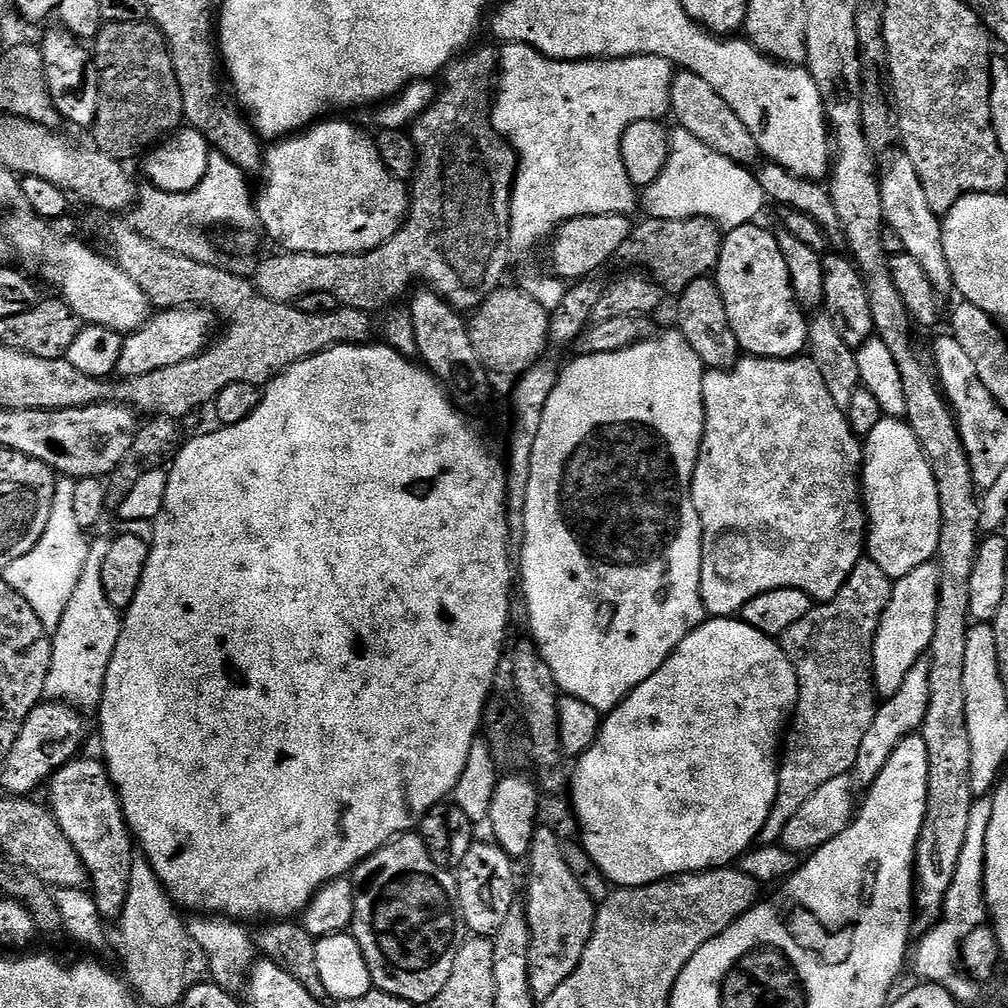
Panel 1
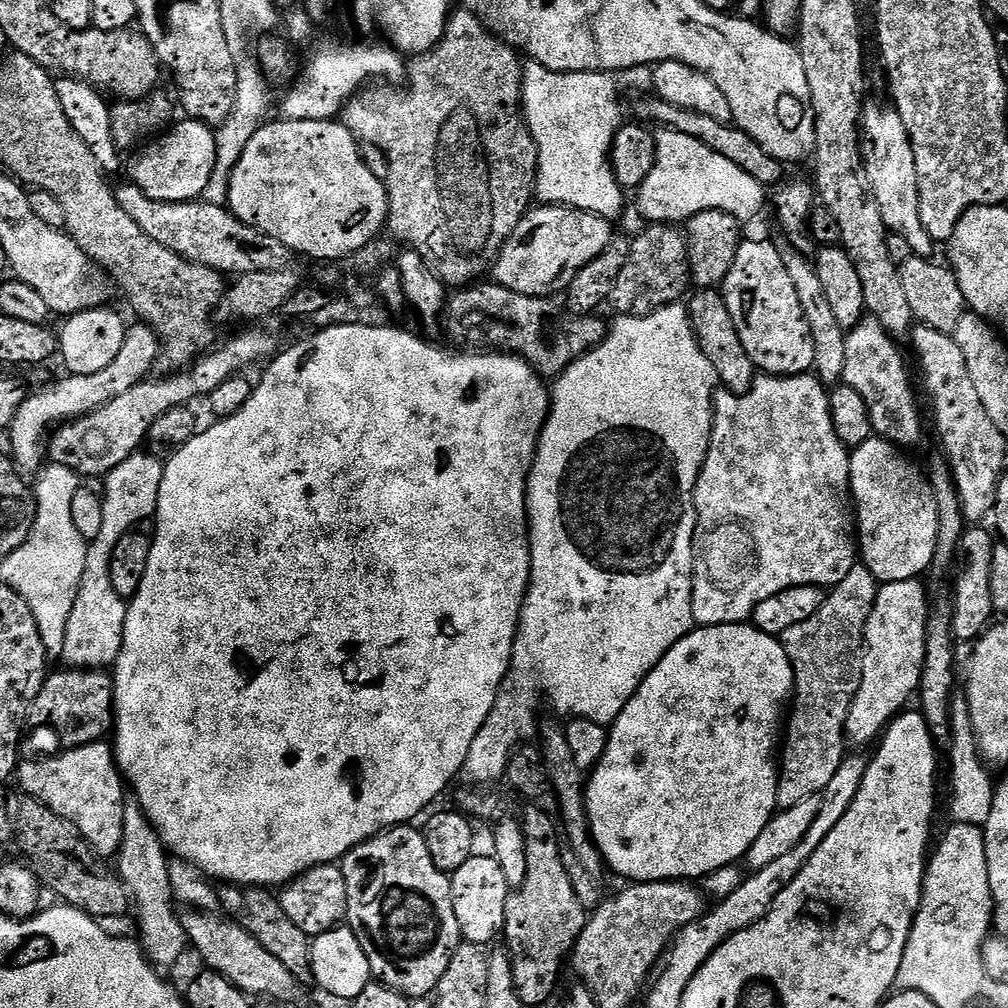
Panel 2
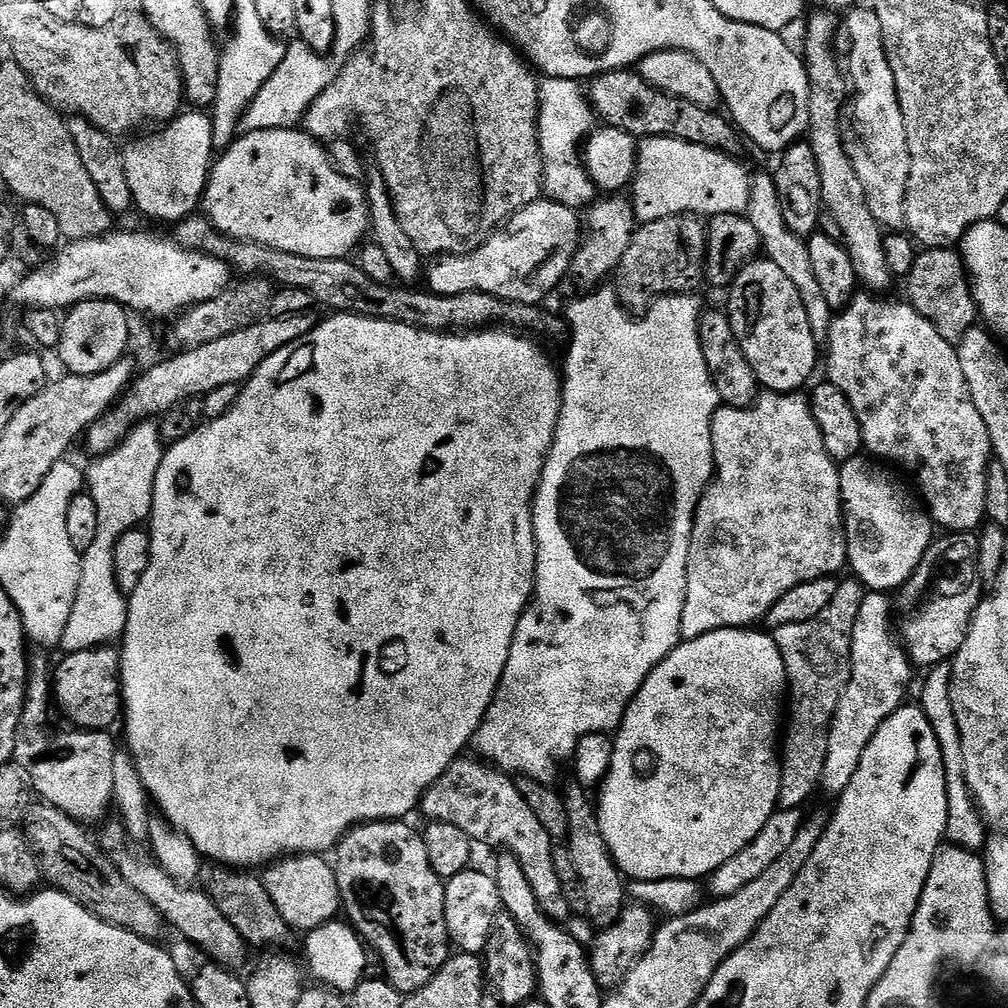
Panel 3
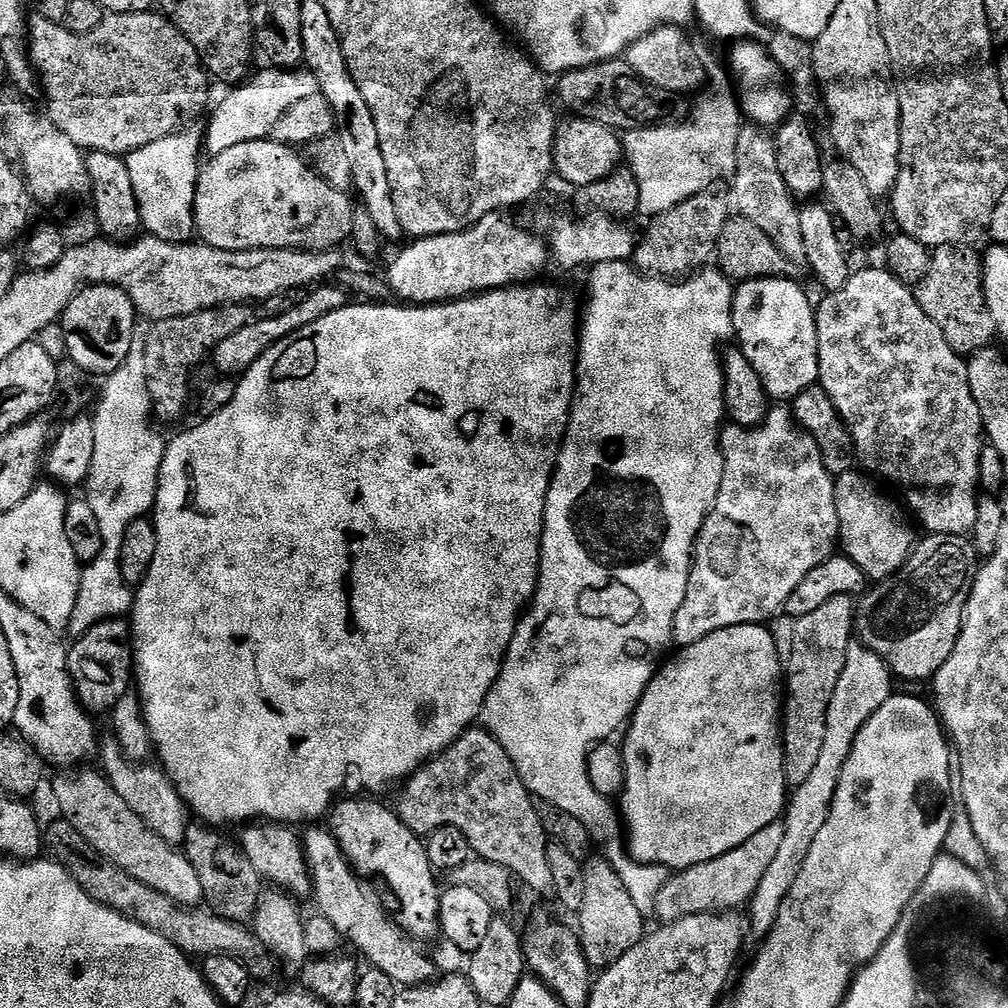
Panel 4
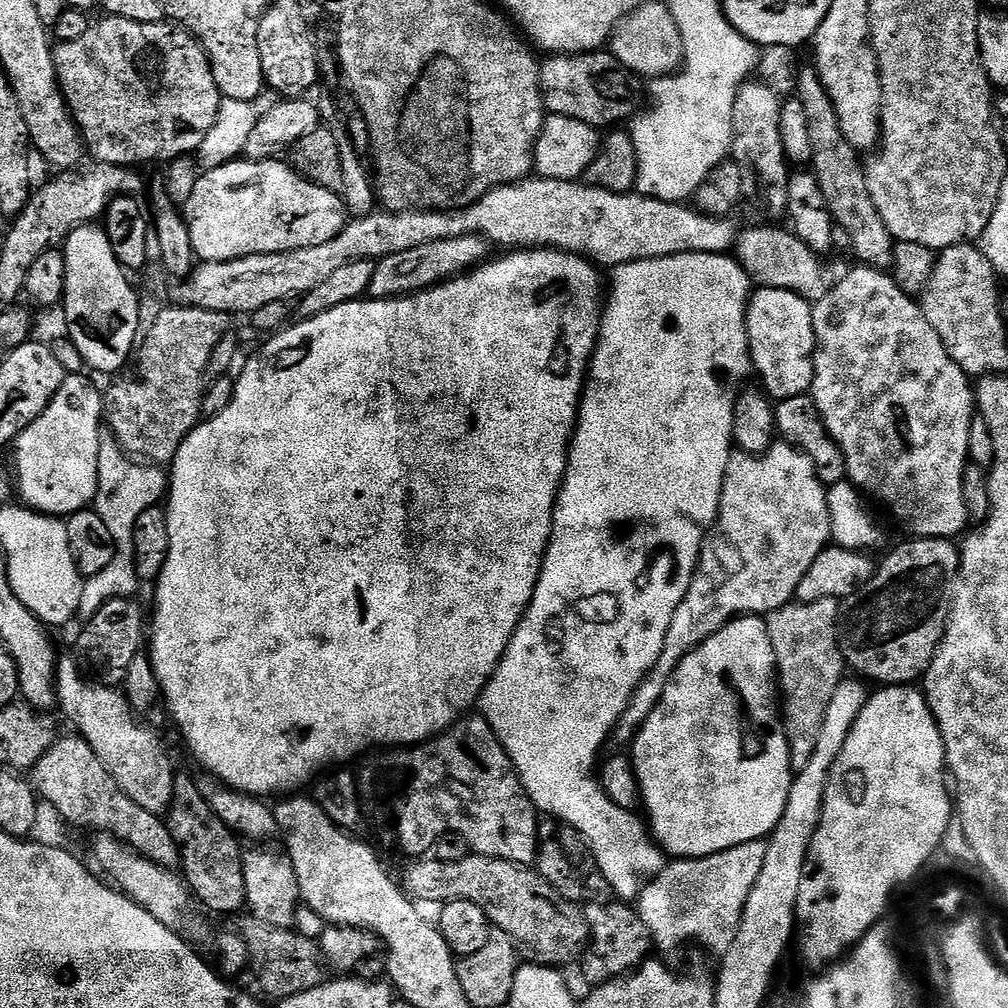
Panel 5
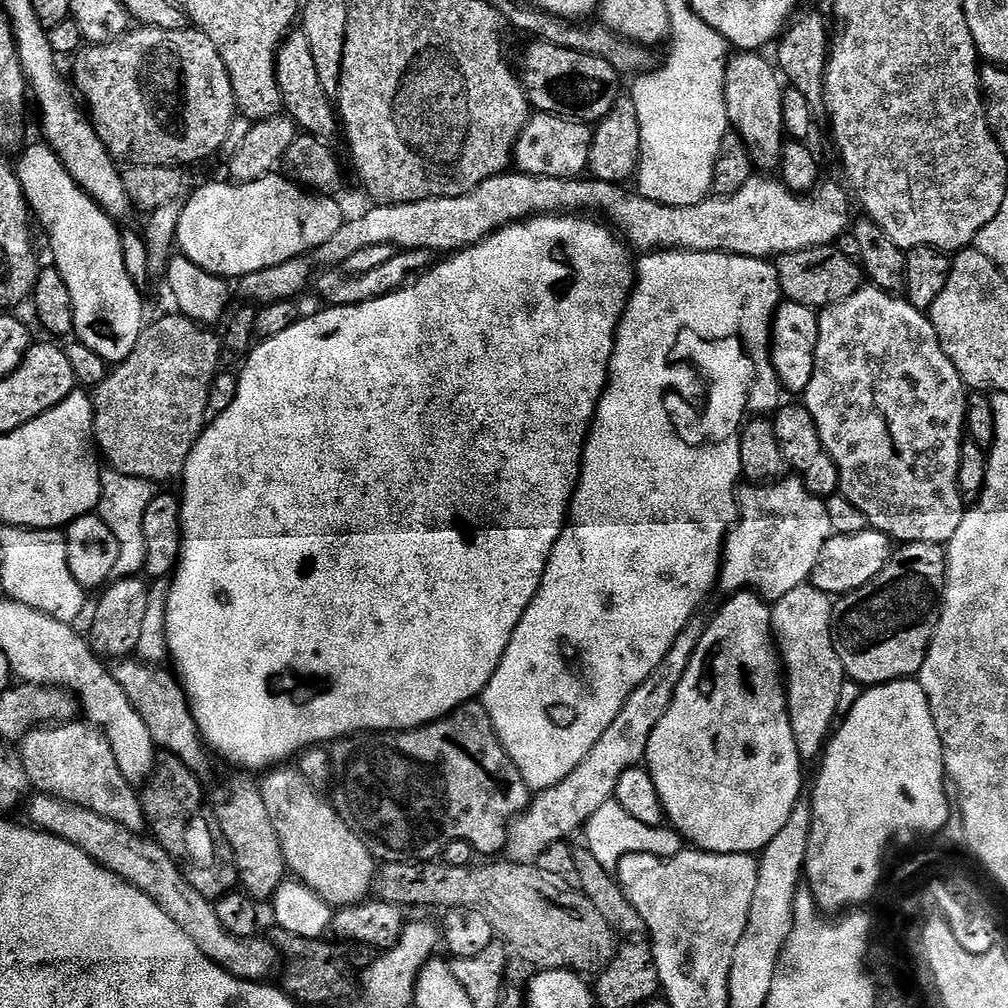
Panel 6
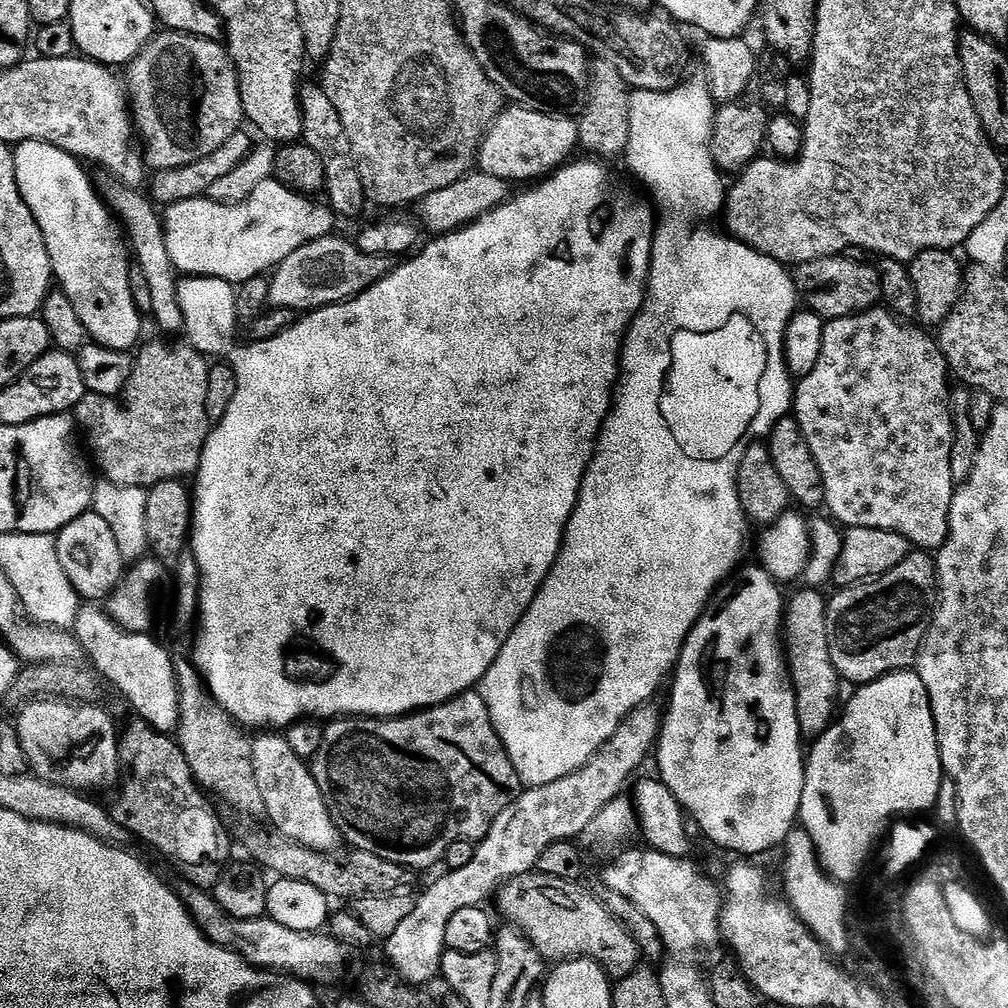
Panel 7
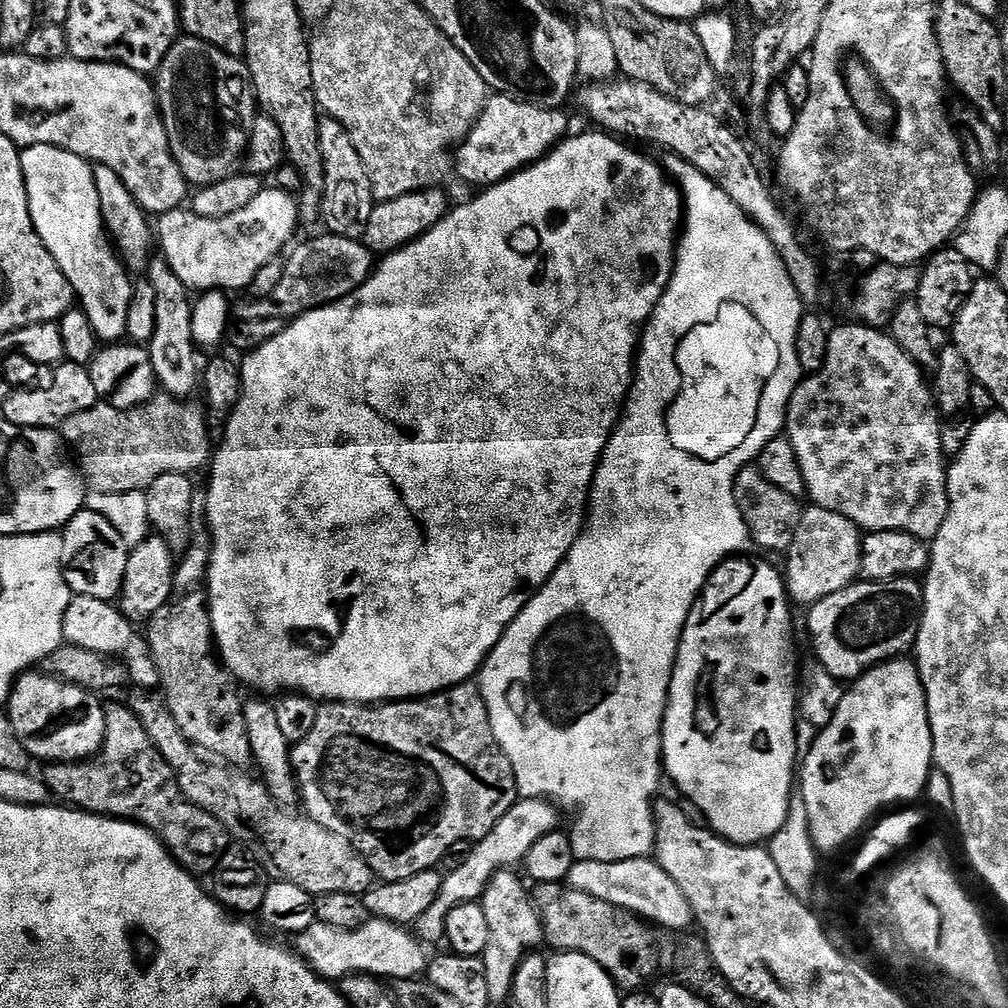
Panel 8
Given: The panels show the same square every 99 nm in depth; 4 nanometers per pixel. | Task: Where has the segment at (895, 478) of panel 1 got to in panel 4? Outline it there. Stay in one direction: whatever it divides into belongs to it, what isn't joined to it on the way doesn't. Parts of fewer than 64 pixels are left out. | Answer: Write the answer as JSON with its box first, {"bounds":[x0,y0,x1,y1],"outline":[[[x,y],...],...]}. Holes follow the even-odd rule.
{"bounds":[835,471,914,581],"outline":[[[863,471],[843,472],[835,477],[835,482],[843,555],[850,557],[866,573],[869,581],[889,580],[908,563],[914,547],[912,528],[904,521],[901,505],[883,496],[876,489],[877,481]]]}

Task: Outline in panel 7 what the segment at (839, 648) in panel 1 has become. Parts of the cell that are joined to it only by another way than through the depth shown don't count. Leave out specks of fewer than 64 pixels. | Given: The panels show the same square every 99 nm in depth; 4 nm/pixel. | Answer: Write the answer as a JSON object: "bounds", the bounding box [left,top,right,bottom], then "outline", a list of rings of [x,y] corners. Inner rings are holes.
{"bounds":[782,587,842,738],"outline":[[[805,587],[803,591],[794,593],[792,600],[790,596],[787,601],[782,625],[782,643],[788,672],[792,675],[792,689],[796,691],[801,737],[819,738],[834,723],[834,713],[837,711],[836,695],[840,692],[842,681],[836,673],[834,658],[830,658],[830,638],[826,630],[828,600],[823,596],[825,593],[809,587]]]}

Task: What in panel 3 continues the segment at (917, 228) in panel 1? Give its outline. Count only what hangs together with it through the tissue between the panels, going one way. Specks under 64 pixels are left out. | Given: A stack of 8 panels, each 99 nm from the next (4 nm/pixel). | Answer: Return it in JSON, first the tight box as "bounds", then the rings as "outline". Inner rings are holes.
{"bounds":[842,6,910,230],"outline":[[[857,6],[847,13],[848,17],[843,17],[842,20],[842,40],[848,43],[848,60],[846,56],[846,75],[851,88],[854,93],[854,99],[850,104],[850,112],[852,108],[852,116],[856,119],[856,148],[854,144],[854,151],[851,153],[852,161],[854,162],[854,170],[858,173],[858,178],[862,178],[862,190],[866,190],[866,202],[870,202],[870,210],[874,213],[874,218],[888,230],[900,230],[907,225],[906,216],[906,198],[908,194],[908,183],[910,182],[910,146],[906,138],[906,122],[902,118],[902,106],[898,102],[898,90],[894,86],[894,70],[890,70],[890,62],[888,55],[884,49],[882,42],[882,22],[878,22],[878,14],[875,7]]]}

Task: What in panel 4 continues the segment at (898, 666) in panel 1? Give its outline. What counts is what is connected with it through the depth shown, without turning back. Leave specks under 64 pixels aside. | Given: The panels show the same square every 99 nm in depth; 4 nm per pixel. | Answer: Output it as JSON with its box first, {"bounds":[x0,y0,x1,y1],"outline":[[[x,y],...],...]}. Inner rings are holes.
{"bounds":[750,642,894,937],"outline":[[[859,642],[849,646],[842,678],[838,680],[834,698],[830,698],[822,754],[818,754],[818,763],[814,766],[810,778],[806,778],[806,782],[802,782],[802,786],[795,789],[787,801],[782,817],[786,835],[781,849],[778,850],[778,858],[774,858],[774,863],[766,870],[766,875],[750,901],[750,932],[753,937],[767,936],[774,926],[778,912],[782,910],[782,902],[790,894],[790,886],[794,886],[794,878],[798,878],[798,870],[802,870],[802,862],[806,862],[810,846],[814,846],[814,838],[818,838],[822,826],[826,826],[826,818],[830,818],[834,794],[838,790],[846,758],[850,758],[850,752],[862,726],[866,726],[872,715],[894,695],[892,683],[892,671],[886,666],[886,662],[882,662],[882,658],[878,658],[878,654],[874,654]]]}

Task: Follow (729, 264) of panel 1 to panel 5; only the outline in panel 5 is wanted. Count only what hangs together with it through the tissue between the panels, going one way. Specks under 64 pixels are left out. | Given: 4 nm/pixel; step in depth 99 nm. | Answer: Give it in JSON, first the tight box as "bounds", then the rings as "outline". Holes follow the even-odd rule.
{"bounds":[746,287,816,402],"outline":[[[757,287],[748,301],[746,326],[752,365],[764,383],[763,391],[776,402],[811,393],[816,373],[812,304],[790,290]]]}

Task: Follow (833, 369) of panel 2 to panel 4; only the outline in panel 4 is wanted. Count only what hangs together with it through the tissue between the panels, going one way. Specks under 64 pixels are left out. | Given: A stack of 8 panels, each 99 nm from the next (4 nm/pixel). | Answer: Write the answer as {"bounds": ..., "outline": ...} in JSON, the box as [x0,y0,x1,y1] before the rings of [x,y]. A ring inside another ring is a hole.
{"bounds":[731,122,807,265],"outline":[[[751,122],[741,127],[736,151],[736,170],[732,182],[731,195],[734,197],[735,211],[750,222],[754,222],[754,226],[759,226],[765,232],[766,238],[770,238],[770,242],[774,242],[774,246],[782,250],[789,265],[807,265],[806,245],[802,238],[801,205],[786,186],[786,178],[779,169],[778,150],[771,131]]]}

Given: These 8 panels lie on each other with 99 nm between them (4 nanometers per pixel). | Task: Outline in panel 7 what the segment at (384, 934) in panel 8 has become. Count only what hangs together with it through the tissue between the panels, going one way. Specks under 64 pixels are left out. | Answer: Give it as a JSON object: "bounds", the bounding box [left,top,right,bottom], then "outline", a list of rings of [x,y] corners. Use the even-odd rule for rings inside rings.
{"bounds":[178,882,350,986],"outline":[[[187,882],[181,885],[178,888],[178,895],[210,943],[236,952],[254,968],[278,972],[313,986],[336,984],[343,978],[344,971],[348,968],[350,952],[333,936],[323,931],[302,933],[290,930],[290,926],[282,926],[282,922],[274,922],[267,914],[258,918],[234,918],[226,914],[222,906],[218,906],[215,895],[211,891],[197,888],[195,884]]]}

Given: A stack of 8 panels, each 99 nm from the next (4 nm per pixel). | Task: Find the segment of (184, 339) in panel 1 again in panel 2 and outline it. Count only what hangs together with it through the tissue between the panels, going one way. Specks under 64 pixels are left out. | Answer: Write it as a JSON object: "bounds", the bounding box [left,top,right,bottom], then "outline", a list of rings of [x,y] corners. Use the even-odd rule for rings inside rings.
{"bounds":[10,323,160,474],"outline":[[[147,323],[136,324],[133,328],[131,325],[124,333],[122,350],[118,350],[118,358],[114,358],[110,366],[105,366],[103,370],[98,370],[94,374],[65,375],[65,380],[56,380],[33,396],[32,393],[25,395],[10,429],[10,437],[12,436],[10,456],[17,469],[24,474],[39,473],[46,460],[46,433],[49,429],[74,420],[77,416],[90,414],[106,402],[118,398],[118,394],[126,394],[130,386],[138,386],[141,380],[153,371],[159,352],[160,341]]]}

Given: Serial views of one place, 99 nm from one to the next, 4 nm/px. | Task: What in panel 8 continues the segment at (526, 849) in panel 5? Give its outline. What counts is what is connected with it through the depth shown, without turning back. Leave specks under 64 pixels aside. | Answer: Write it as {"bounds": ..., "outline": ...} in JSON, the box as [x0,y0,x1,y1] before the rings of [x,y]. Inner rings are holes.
{"bounds":[291,682,518,882],"outline":[[[476,682],[456,684],[452,688],[447,688],[445,692],[436,692],[432,696],[421,696],[419,700],[393,700],[383,704],[321,703],[318,707],[318,722],[314,726],[314,730],[310,730],[310,734],[306,734],[306,738],[302,738],[302,742],[294,745],[291,749],[291,757],[296,785],[299,788],[299,799],[302,801],[302,805],[304,804],[305,809],[303,808],[303,811],[306,813],[308,819],[318,822],[318,826],[326,826],[326,830],[338,834],[338,838],[346,838],[346,842],[350,842],[350,846],[354,846],[354,850],[358,850],[358,854],[362,854],[362,858],[366,858],[366,862],[372,867],[373,877],[379,878],[384,882],[398,882],[402,878],[410,878],[414,874],[422,874],[422,870],[436,868],[443,861],[446,850],[450,850],[450,846],[454,846],[454,842],[462,842],[463,840],[475,842],[486,838],[486,834],[490,834],[490,830],[494,830],[494,826],[500,821],[502,814],[506,814],[506,810],[513,808],[518,799],[514,766],[510,766],[510,758],[506,758],[506,754],[500,748],[500,743],[494,738],[494,730],[490,726],[490,714],[486,710],[486,702],[480,693],[480,685]]]}

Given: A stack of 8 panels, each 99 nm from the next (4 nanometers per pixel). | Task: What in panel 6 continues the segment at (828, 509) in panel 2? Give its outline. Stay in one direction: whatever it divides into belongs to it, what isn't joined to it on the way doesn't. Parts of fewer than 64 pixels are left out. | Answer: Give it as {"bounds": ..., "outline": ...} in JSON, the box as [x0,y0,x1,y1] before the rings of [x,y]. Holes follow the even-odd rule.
{"bounds":[507,474,834,864],"outline":[[[795,474],[748,487],[752,488],[741,487],[738,492],[738,519],[724,542],[718,588],[724,594],[747,590],[774,602],[794,586],[811,581],[818,553],[834,534],[830,514],[827,503],[810,494]],[[693,622],[678,634],[674,646],[658,662],[658,670],[626,698],[626,706],[622,706],[622,714],[610,722],[606,734],[594,742],[594,750],[578,762],[578,766],[558,786],[550,786],[544,792],[535,793],[531,797],[528,808],[521,816],[517,816],[508,828],[507,859],[513,864],[535,864],[536,859],[546,850],[546,846],[567,841],[581,831],[588,819],[606,802],[613,799],[618,786],[618,778],[626,774],[626,770],[637,767],[644,760],[650,742],[650,734],[654,734],[654,726],[662,722],[666,710],[670,710],[670,702],[674,702],[674,694],[678,690],[678,682],[682,682],[684,668],[690,662],[694,650],[698,646],[705,625]]]}

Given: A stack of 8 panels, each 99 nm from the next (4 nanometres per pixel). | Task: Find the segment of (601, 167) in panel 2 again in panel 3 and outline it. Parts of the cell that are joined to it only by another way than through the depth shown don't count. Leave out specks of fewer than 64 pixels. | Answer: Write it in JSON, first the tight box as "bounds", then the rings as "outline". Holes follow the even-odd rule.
{"bounds":[540,76,598,210],"outline":[[[549,76],[540,85],[540,153],[544,159],[544,187],[547,199],[577,210],[597,199],[598,188],[584,167],[582,145],[594,131],[598,117],[579,80]]]}

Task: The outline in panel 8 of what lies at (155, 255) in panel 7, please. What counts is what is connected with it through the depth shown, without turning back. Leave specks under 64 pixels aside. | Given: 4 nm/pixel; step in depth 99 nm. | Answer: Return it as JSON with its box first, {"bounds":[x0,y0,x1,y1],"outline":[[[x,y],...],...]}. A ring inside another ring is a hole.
{"bounds":[146,256,200,399],"outline":[[[162,256],[148,262],[146,278],[154,286],[157,317],[154,338],[146,345],[155,372],[157,385],[169,396],[187,399],[200,384],[200,364],[196,362],[198,348],[192,334],[193,301],[189,292]]]}

